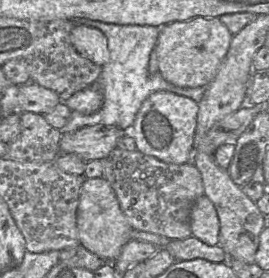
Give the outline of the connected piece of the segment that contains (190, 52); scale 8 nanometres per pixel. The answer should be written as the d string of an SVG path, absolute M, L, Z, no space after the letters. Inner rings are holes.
M196 17L160 28L155 52L162 77L179 87L207 86L217 75L233 35L218 17Z

